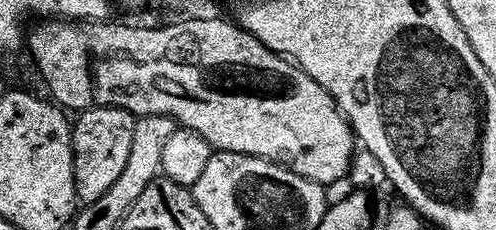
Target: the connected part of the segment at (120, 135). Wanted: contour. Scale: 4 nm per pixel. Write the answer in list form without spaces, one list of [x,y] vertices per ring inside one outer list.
[[[95,105],[91,109],[80,110],[76,117],[71,125],[73,178],[78,202],[88,203],[99,199],[99,195],[103,195],[103,191],[107,191],[111,187],[111,183],[115,183],[115,179],[119,179],[119,175],[123,172],[123,167],[127,163],[127,155],[131,152],[131,134],[135,131],[135,117],[126,109],[120,109],[114,105]]]

